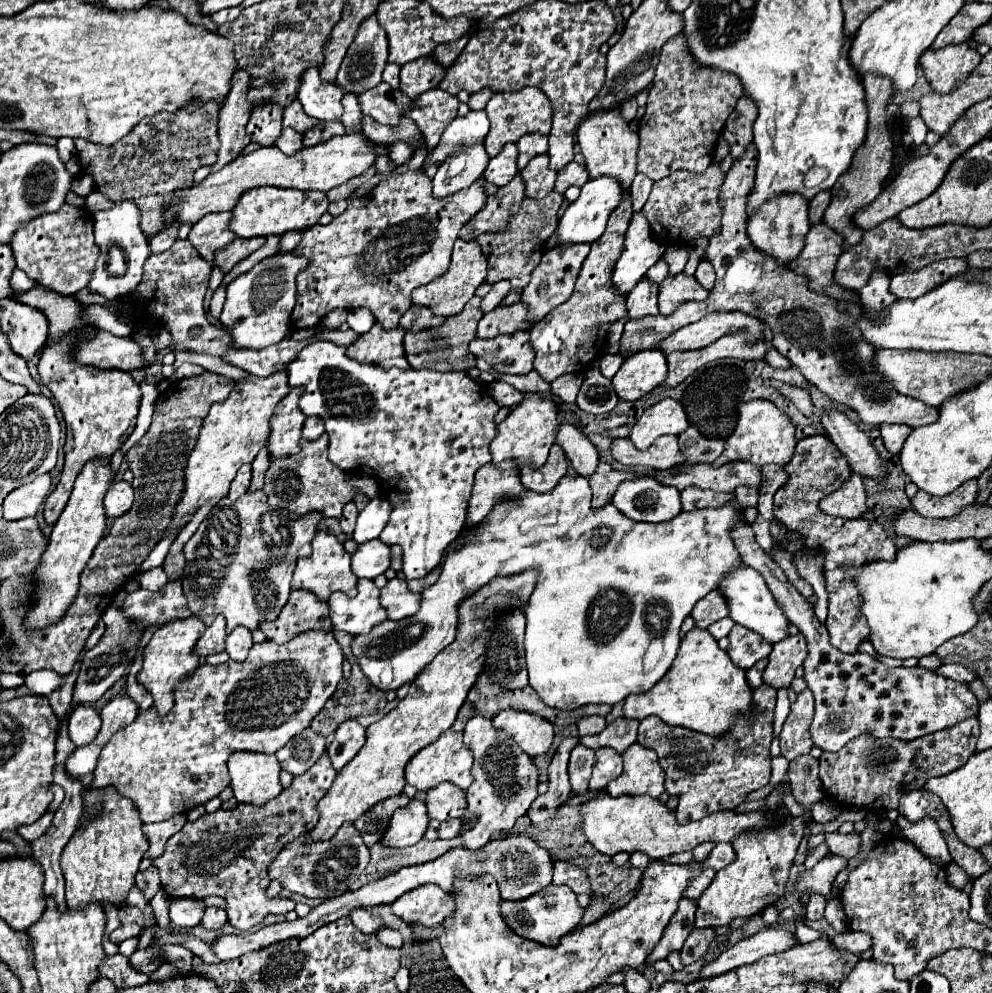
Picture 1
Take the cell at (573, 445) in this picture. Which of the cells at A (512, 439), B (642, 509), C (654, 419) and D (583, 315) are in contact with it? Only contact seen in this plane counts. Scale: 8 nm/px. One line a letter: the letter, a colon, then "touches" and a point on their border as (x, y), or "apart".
A: touches (556, 430)
B: apart
C: apart
D: apart

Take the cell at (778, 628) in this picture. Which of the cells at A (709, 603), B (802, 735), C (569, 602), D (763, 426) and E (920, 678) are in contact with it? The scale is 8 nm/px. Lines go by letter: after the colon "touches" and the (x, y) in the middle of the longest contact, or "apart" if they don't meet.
A: touches (725, 600)
B: apart
C: touches (727, 575)
D: apart
E: touches (769, 589)

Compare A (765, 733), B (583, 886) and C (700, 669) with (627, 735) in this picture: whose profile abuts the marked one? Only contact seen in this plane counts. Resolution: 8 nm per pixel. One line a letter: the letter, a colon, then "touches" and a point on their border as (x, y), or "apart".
A: touches (637, 731)
B: apart
C: touches (632, 718)

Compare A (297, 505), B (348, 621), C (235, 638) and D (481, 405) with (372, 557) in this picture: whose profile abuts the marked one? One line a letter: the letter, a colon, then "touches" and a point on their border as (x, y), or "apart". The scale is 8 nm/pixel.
A: apart
B: touches (366, 578)
C: apart
D: touches (383, 542)

